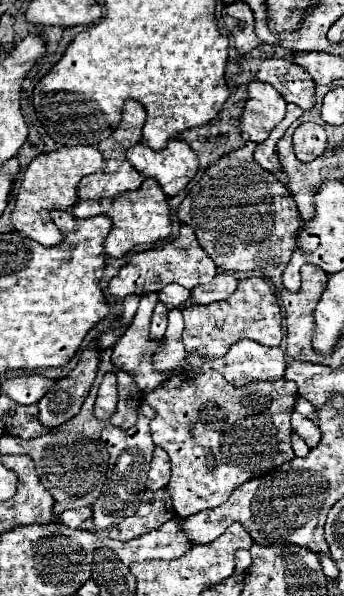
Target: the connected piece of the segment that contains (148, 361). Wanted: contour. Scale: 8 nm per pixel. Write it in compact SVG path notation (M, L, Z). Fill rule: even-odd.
M144 295L140 299L138 313L132 321L132 325L126 329L126 333L116 341L112 347L112 363L119 370L128 371L136 375L136 383L144 393L150 393L150 389L156 389L166 375L154 371L152 367L152 355L162 345L162 341L150 341L148 329L150 329L150 317L152 309L158 303L158 295Z

